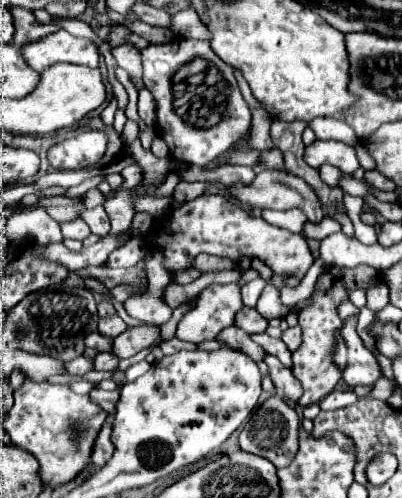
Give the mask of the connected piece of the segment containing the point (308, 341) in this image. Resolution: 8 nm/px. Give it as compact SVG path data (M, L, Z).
M358 265L356 269L350 269L348 275L344 275L342 269L332 267L332 269L328 269L328 277L326 279L322 277L316 285L316 289L312 293L314 305L310 305L308 309L302 309L300 315L298 315L298 325L302 329L302 345L296 349L296 353L292 353L292 373L302 383L302 389L304 389L304 393L298 401L300 407L318 403L340 381L340 369L332 363L332 353L334 353L334 345L336 345L334 331L342 327L336 307L338 307L340 301L346 301L346 291L348 289L354 289L354 287L366 289L366 285L370 281L380 279L380 273L372 267L368 267L368 265Z

